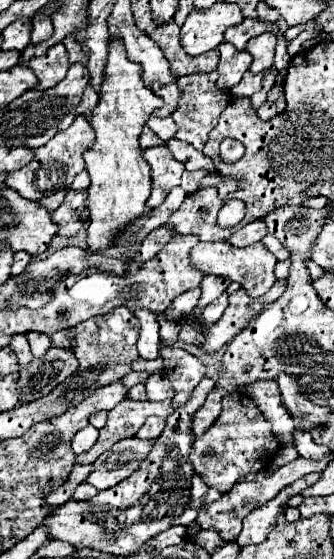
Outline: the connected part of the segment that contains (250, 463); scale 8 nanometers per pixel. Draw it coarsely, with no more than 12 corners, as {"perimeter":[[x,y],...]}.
{"perimeter":[[247,393],[223,397],[191,465],[229,491],[279,449]]}

